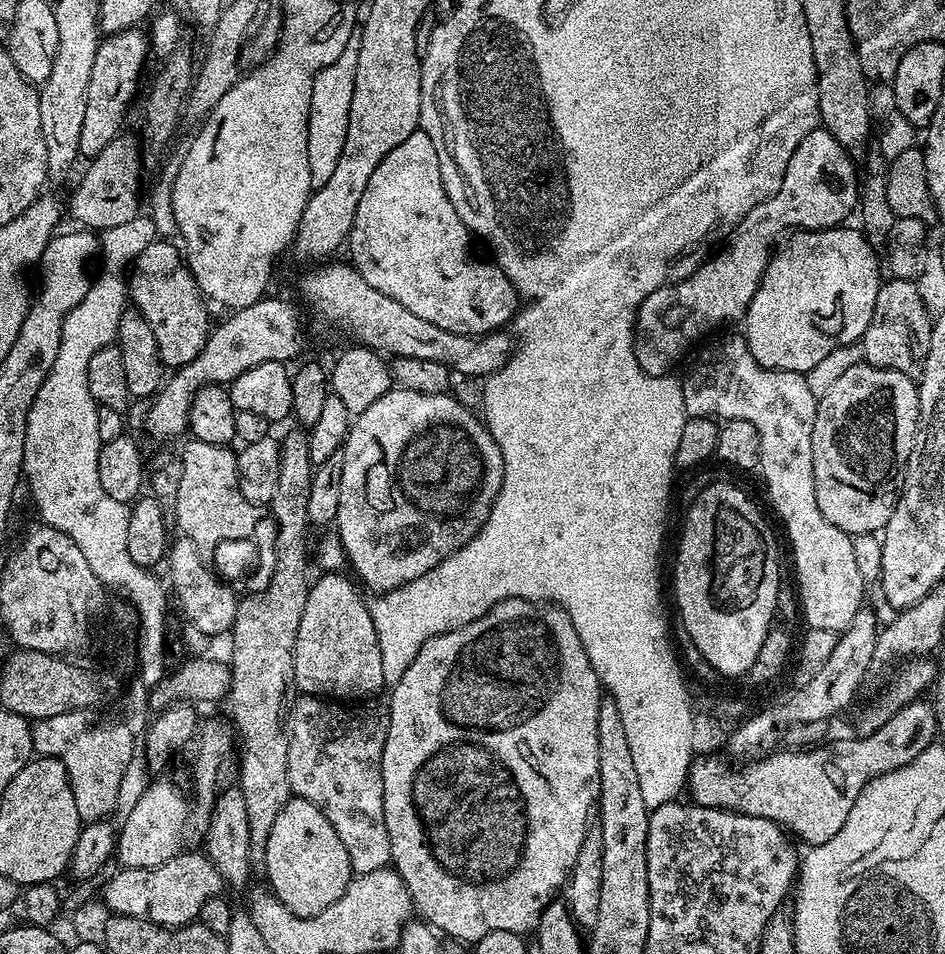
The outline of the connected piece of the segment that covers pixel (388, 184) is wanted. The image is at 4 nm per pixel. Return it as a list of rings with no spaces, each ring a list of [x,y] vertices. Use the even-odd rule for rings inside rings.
[[[417,130],[414,134],[410,134],[410,138],[406,138],[406,142],[394,146],[394,150],[390,150],[390,154],[386,154],[386,158],[378,162],[374,174],[370,174],[370,182],[366,182],[366,190],[358,201],[358,214],[354,214],[354,226],[346,241],[346,252],[352,255],[350,257],[352,267],[358,274],[362,274],[362,278],[366,278],[366,282],[370,282],[370,286],[374,286],[374,290],[394,298],[394,302],[402,302],[402,306],[406,306],[406,310],[411,310],[413,314],[418,314],[418,318],[423,318],[426,322],[434,322],[434,326],[442,326],[442,330],[450,330],[454,334],[485,336],[488,332],[503,329],[515,317],[518,311],[518,297],[516,287],[495,262],[489,262],[487,259],[479,260],[472,253],[472,243],[474,243],[473,237],[462,222],[462,218],[458,218],[458,210],[454,210],[450,198],[446,198],[446,190],[442,186],[442,170],[438,170],[438,153],[434,151],[434,142],[430,142],[424,131]]]

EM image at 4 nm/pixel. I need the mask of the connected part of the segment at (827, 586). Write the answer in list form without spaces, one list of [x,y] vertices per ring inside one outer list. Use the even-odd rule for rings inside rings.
[[[736,334],[706,345],[697,354],[692,369],[682,376],[680,389],[689,417],[706,416],[720,422],[741,420],[758,430],[758,472],[764,475],[772,508],[780,515],[792,543],[805,625],[837,634],[843,632],[854,614],[861,611],[866,586],[856,568],[852,536],[826,519],[818,510],[818,498],[814,498],[812,439],[818,397],[810,394],[807,375],[763,368],[750,354],[743,335]]]

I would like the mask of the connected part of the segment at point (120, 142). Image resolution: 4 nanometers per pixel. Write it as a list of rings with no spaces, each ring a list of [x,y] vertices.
[[[127,134],[115,136],[110,142],[110,146],[106,146],[106,150],[102,150],[102,154],[91,157],[87,161],[88,169],[84,172],[84,177],[76,184],[76,189],[72,192],[68,204],[66,200],[66,212],[77,220],[77,225],[83,226],[88,230],[103,230],[113,228],[114,226],[122,226],[122,222],[130,222],[141,211],[140,208],[140,164],[142,165],[142,152]]]

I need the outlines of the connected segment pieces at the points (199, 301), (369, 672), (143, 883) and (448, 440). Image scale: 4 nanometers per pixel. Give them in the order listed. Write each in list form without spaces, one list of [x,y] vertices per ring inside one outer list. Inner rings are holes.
[[[157,238],[142,250],[142,254],[138,254],[130,269],[128,294],[135,311],[141,312],[146,322],[150,322],[154,338],[158,338],[158,354],[165,369],[175,370],[194,362],[194,358],[202,354],[210,323],[206,297],[192,277],[181,249],[170,243],[167,239]]]
[[[328,570],[311,581],[308,597],[306,598],[306,610],[302,610],[302,622],[298,626],[298,638],[294,642],[294,682],[296,683],[295,691],[305,696],[318,696],[321,698],[339,698],[341,701],[348,702],[353,698],[351,696],[372,696],[379,688],[385,687],[382,678],[382,650],[378,646],[378,634],[374,630],[374,618],[370,618],[370,610],[366,603],[365,597],[360,597],[361,589],[355,583],[351,584],[346,577],[340,576],[339,571]]]
[[[187,850],[180,856],[170,858],[150,869],[121,867],[104,884],[102,903],[109,913],[117,916],[133,916],[161,924],[163,928],[183,928],[199,917],[202,906],[208,900],[215,900],[225,891],[224,879],[200,850]]]
[[[393,387],[387,392],[370,410],[366,410],[360,416],[351,421],[348,429],[348,436],[344,440],[345,462],[342,469],[342,492],[339,495],[337,516],[334,521],[335,535],[339,536],[347,563],[352,564],[354,571],[360,575],[359,583],[365,589],[369,588],[369,593],[379,594],[389,592],[406,582],[414,582],[414,578],[422,578],[426,570],[438,566],[440,560],[445,560],[458,549],[470,543],[486,522],[490,510],[494,506],[494,498],[502,486],[502,474],[504,473],[504,463],[502,462],[502,452],[498,450],[498,442],[490,434],[488,425],[475,411],[467,409],[458,402],[455,395],[445,394],[435,396],[434,394],[418,394],[414,390]]]

